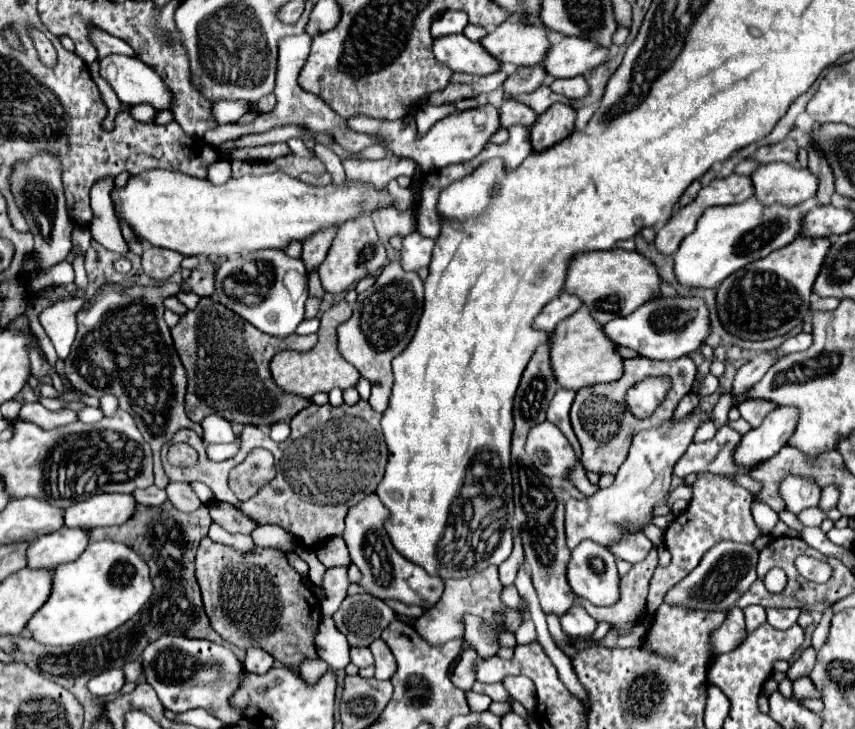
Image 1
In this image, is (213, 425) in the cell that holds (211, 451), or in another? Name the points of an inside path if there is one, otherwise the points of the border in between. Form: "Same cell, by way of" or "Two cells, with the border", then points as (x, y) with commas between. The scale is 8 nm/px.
Two cells, with the border (205, 443), (218, 443), (228, 445), (231, 443), (235, 443), (239, 435)

